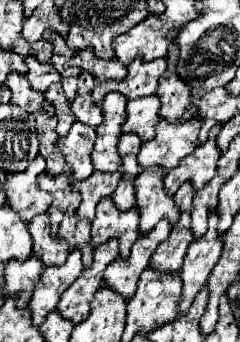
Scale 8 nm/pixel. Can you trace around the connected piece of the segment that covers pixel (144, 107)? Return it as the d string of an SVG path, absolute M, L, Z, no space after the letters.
M146 95L138 99L130 99L126 107L126 121L122 127L122 133L136 133L142 141L148 141L154 137L156 125L160 121L160 97L158 95Z

